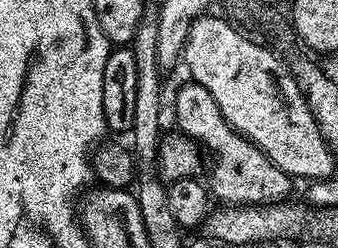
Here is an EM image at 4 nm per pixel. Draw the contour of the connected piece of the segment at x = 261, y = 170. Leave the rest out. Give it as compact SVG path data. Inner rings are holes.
M188 80L175 93L175 121L178 132L190 137L204 150L207 149L215 158L211 161L211 174L205 177L209 192L216 202L223 205L269 205L282 202L291 193L292 178L282 173L271 160L257 148L254 143L242 137L237 130L225 120L217 103L213 101L213 95L205 87L201 87L196 81Z

